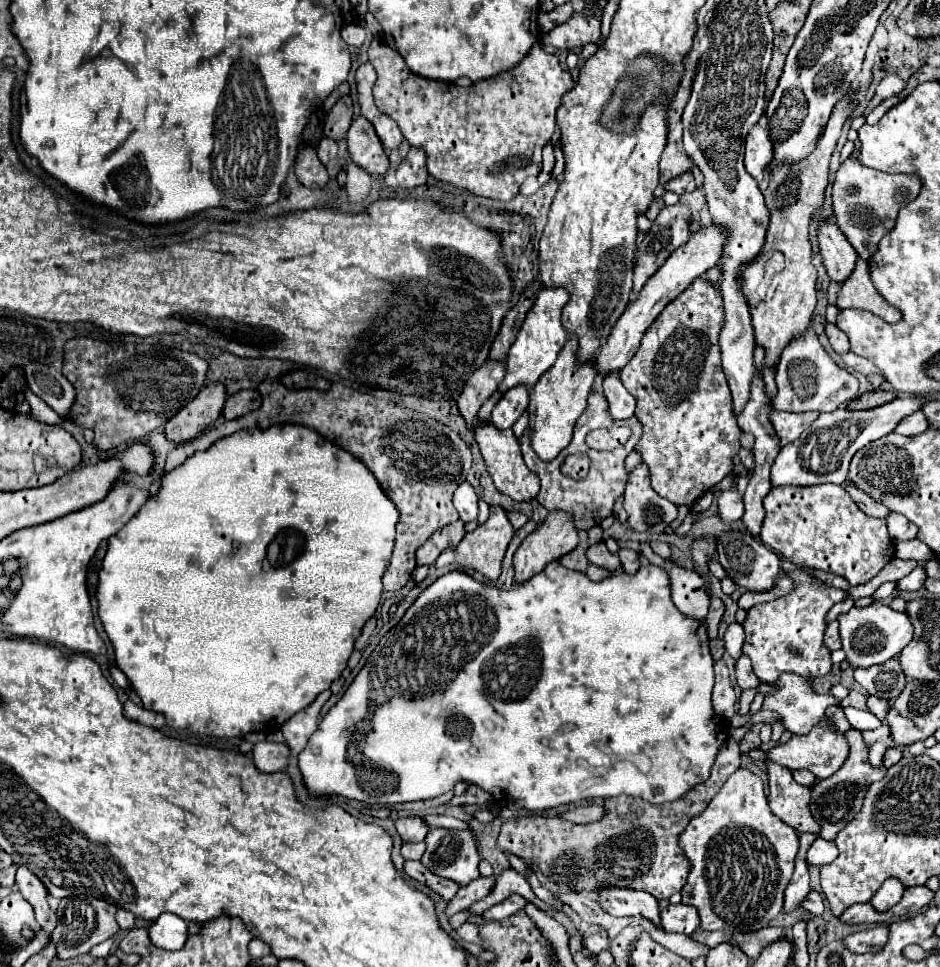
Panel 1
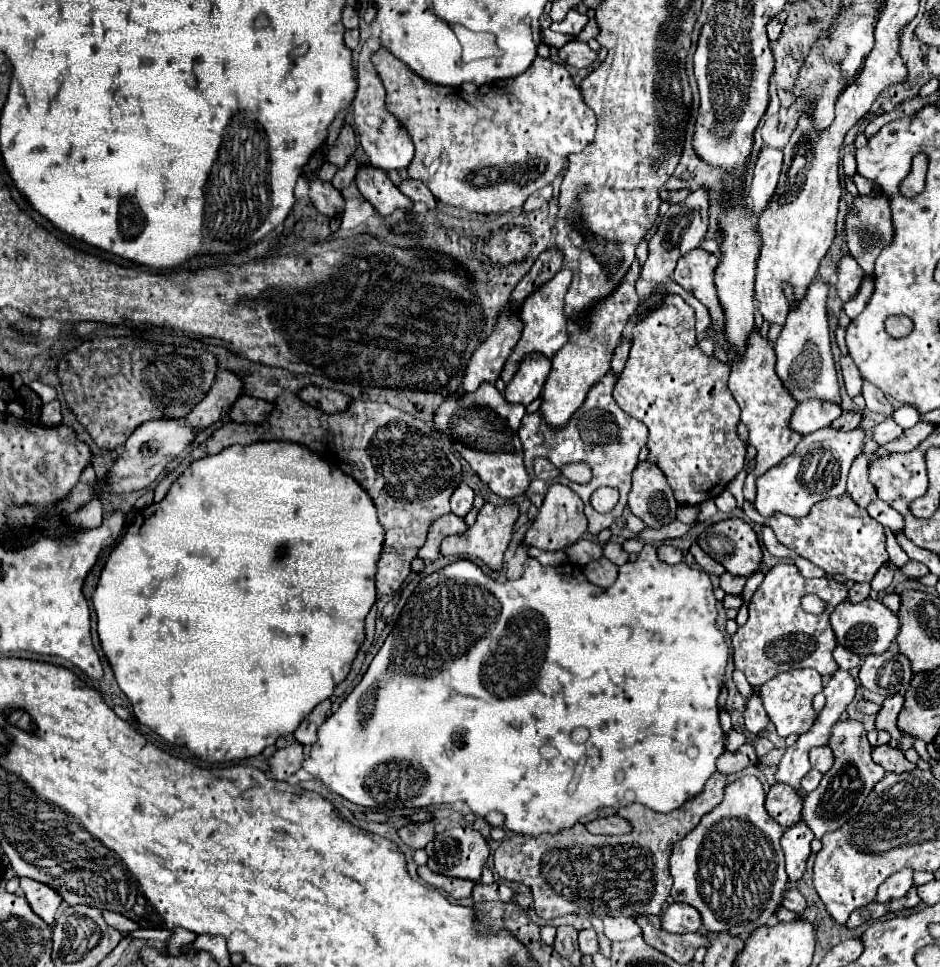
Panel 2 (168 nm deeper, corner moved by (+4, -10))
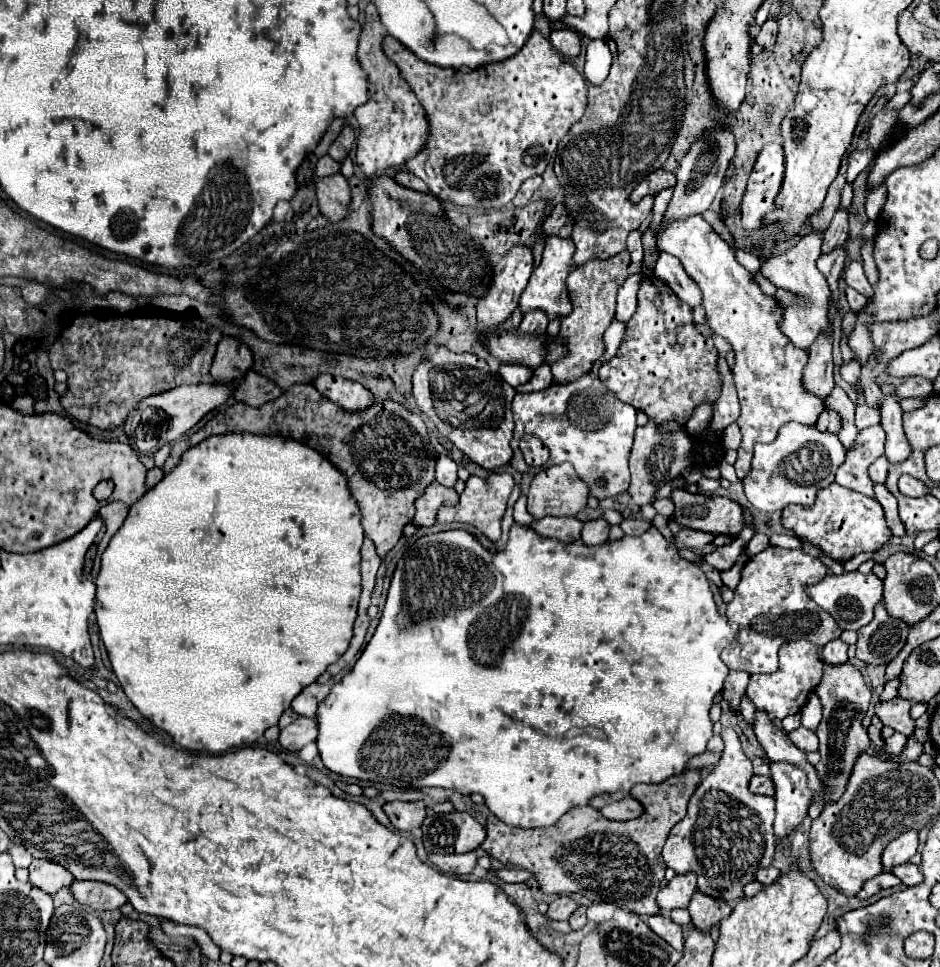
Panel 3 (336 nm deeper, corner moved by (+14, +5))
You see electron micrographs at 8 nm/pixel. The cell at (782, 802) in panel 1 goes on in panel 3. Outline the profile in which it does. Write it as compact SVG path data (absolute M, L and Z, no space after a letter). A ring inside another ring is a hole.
M753 776L749 782L749 790L753 794L765 794L765 796L773 796L775 788L773 788L773 780L767 776Z

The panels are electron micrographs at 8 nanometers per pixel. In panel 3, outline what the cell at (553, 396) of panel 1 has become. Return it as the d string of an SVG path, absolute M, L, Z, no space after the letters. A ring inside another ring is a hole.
M621 250L617 256L605 258L605 260L589 260L589 264L577 266L569 274L567 286L573 302L573 312L561 320L561 330L559 330L559 334L565 340L565 346L569 348L569 354L553 362L551 372L555 382L573 382L585 376L585 372L589 372L593 364L605 354L603 334L615 316L615 296L619 286L629 276L629 270L627 270L629 262L631 262L629 252Z

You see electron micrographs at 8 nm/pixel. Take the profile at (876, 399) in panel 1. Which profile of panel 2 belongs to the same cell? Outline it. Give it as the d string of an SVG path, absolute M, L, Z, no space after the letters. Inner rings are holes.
M847 411L839 419L835 419L835 423L831 423L831 427L841 429L841 431L851 431L851 429L859 427L861 421L863 421L863 415L859 411Z

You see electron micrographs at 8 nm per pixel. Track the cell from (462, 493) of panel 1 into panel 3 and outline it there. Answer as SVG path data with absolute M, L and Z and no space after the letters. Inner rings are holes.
M439 454L435 466L435 480L443 486L455 486L457 482L457 462L445 454Z

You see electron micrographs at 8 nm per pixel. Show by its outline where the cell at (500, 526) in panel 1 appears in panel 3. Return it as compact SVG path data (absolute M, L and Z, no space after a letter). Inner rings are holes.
M491 472L487 478L469 476L463 494L459 496L457 506L443 506L437 514L439 522L467 522L475 526L481 534L485 534L489 540L497 542L501 536L501 518L507 508L507 498L513 490L515 482L509 472Z

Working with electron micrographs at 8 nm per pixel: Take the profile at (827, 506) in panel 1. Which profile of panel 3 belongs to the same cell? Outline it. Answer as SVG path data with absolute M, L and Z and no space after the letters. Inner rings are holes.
M837 482L823 488L817 494L817 502L813 506L787 506L783 510L783 526L793 530L797 538L813 542L835 560L847 560L861 552L875 552L891 540L881 504L875 498L841 488Z

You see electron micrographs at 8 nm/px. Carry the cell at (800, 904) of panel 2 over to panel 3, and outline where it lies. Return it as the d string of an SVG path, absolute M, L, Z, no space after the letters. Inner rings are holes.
M775 866L761 868L761 872L757 872L757 882L761 882L761 884L773 884L779 876L781 876L781 872Z

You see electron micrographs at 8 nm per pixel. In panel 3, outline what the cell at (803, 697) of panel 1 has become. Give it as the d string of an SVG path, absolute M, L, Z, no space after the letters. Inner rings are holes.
M793 640L781 646L779 650L779 670L771 674L753 674L747 686L747 698L767 712L771 722L779 722L785 716L797 714L809 696L815 692L819 680L823 676L823 662L819 656L819 648L809 640Z

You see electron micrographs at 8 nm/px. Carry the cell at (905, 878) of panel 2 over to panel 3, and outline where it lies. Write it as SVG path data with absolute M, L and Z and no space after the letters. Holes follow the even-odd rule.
M905 830L901 836L897 836L893 842L887 844L887 848L883 850L883 866L885 872L891 872L893 866L897 864L905 864L919 846L919 838L917 838L917 830Z

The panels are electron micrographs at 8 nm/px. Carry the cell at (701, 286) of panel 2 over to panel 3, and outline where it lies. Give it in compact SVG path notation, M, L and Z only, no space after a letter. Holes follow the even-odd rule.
M701 214L667 224L667 228L657 236L657 246L681 260L685 272L703 292L703 308L707 310L711 330L733 344L733 378L741 402L741 416L737 418L737 424L743 434L735 470L739 480L743 480L751 470L755 442L773 442L783 422L795 420L805 426L815 426L819 414L825 410L823 400L813 396L801 380L809 352L793 346L789 338L781 334L779 324L783 308L777 300L771 296L767 298L761 292L753 274L735 260L729 244L711 228L709 222L705 222Z

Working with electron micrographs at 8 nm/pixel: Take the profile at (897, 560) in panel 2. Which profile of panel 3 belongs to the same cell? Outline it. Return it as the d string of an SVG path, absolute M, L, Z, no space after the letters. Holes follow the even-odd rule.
M881 424L861 430L853 448L847 450L845 462L837 468L837 484L875 498L874 485L869 480L869 466L883 454L883 446L885 430Z

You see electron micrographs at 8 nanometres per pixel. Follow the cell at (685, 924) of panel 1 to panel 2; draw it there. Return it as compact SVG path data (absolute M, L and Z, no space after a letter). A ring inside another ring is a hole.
M673 903L663 915L663 931L667 933L695 933L701 927L699 913L687 903Z

